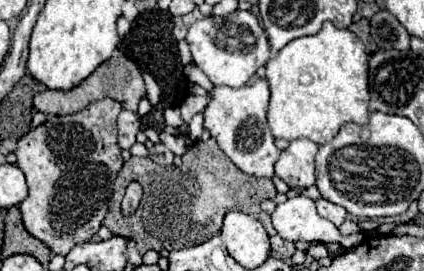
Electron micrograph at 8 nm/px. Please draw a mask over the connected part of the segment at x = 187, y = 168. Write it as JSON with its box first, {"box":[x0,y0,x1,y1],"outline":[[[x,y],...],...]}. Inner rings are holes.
{"box":[103,138,277,254],"outline":[[[213,138],[207,142],[197,142],[183,156],[181,166],[159,166],[153,160],[131,156],[117,174],[113,184],[113,196],[109,200],[109,212],[103,220],[115,236],[133,238],[137,250],[145,254],[147,250],[179,250],[195,244],[203,244],[213,234],[221,230],[223,216],[231,210],[245,212],[263,222],[269,236],[275,236],[275,228],[265,212],[261,212],[261,202],[275,198],[277,190],[269,178],[255,178],[241,172],[217,146]],[[133,182],[143,186],[143,200],[133,216],[121,214],[121,201],[127,186]]]}

